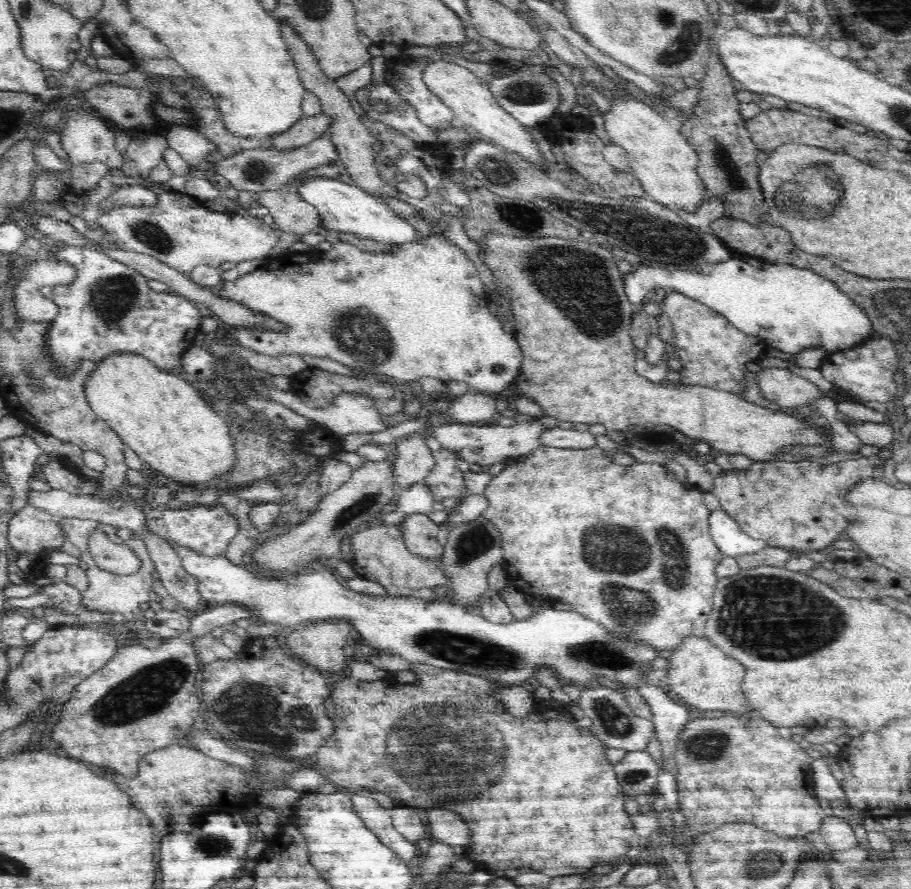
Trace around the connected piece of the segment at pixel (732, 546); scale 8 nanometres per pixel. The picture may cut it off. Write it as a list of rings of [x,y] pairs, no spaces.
[[[722,509],[710,513],[709,533],[716,546],[728,557],[756,554],[768,545],[767,542],[744,533],[740,525]]]

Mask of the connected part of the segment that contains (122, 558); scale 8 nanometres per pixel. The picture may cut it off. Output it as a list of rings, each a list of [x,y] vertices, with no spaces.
[[[102,531],[90,534],[88,548],[94,562],[104,571],[117,575],[136,574],[140,570],[140,558],[126,545],[114,543]]]

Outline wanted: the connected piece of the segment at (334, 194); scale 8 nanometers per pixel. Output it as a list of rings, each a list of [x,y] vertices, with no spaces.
[[[310,177],[300,183],[299,195],[317,208],[321,226],[328,233],[352,233],[389,245],[401,245],[422,239],[411,223],[358,185],[350,186],[335,178]]]

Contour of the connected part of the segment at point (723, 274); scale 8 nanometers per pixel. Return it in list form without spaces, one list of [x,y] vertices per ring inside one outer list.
[[[732,256],[704,271],[681,268],[670,271],[659,265],[635,269],[632,274],[623,275],[622,281],[624,292],[636,309],[641,308],[644,294],[654,288],[678,291],[717,310],[735,328],[757,337],[767,348],[786,354],[812,348],[833,353],[860,346],[876,336],[865,311],[832,282],[811,270],[788,266],[786,262],[766,262],[759,268]]]

